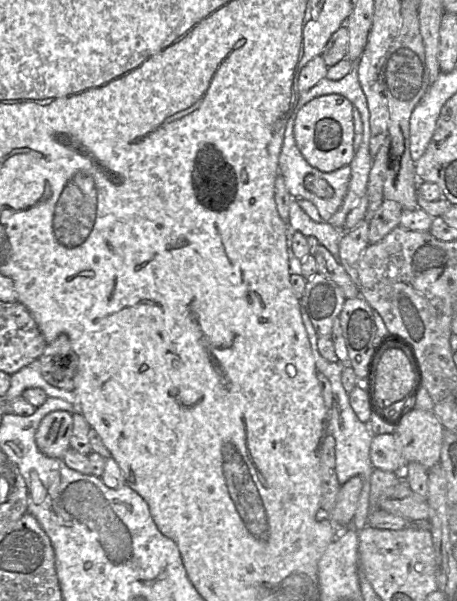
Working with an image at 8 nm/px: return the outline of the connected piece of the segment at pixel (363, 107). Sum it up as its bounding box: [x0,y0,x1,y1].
[295,68,370,127]

